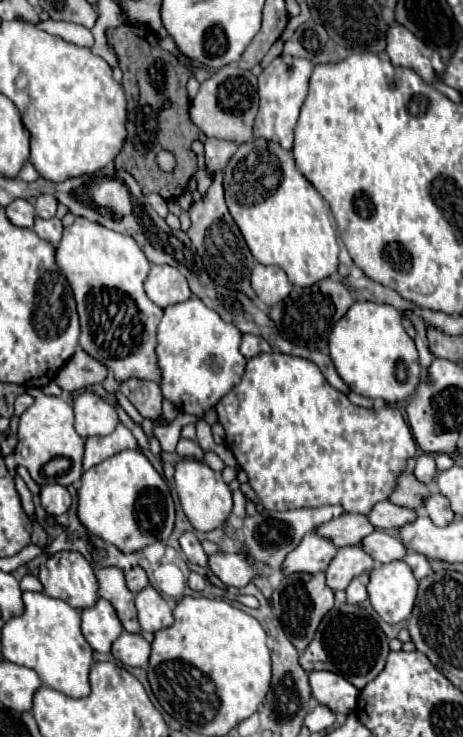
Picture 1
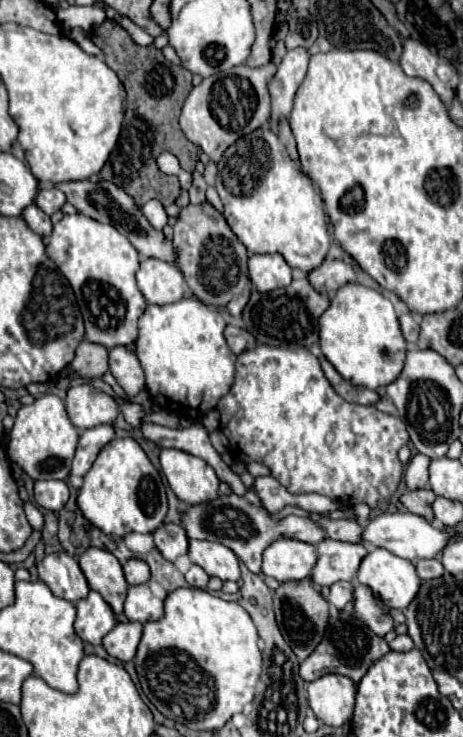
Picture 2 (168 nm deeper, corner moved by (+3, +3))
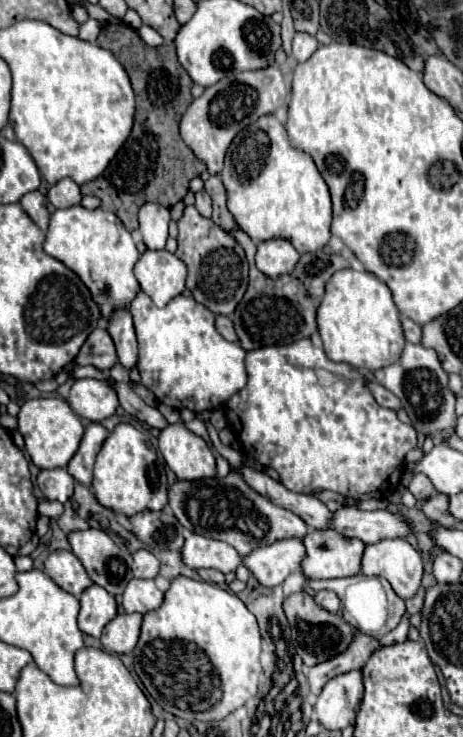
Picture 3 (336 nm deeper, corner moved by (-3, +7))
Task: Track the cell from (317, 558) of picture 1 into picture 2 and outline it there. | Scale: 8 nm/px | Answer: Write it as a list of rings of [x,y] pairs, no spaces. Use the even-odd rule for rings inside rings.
[[[277,539],[263,551],[261,571],[279,583],[301,581],[309,577],[315,565],[315,547],[297,539]]]

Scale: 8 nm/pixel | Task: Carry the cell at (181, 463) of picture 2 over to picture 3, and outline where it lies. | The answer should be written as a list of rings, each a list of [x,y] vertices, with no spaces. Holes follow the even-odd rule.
[[[183,423],[169,425],[159,435],[159,451],[177,479],[211,479],[217,475],[215,453],[207,443],[185,429]]]

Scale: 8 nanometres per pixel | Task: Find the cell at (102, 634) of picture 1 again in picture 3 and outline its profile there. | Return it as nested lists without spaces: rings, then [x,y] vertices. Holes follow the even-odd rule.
[[[91,585],[81,595],[79,629],[87,635],[101,637],[103,627],[117,615],[117,601],[103,587]]]

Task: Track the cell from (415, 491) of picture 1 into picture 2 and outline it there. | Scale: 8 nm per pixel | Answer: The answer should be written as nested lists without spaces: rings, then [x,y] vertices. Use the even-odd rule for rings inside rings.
[[[419,489],[419,491],[407,491],[403,497],[401,497],[401,503],[405,505],[405,509],[409,513],[415,513],[427,521],[433,521],[433,511],[431,511],[431,505],[435,501],[435,493],[429,491],[429,489]]]

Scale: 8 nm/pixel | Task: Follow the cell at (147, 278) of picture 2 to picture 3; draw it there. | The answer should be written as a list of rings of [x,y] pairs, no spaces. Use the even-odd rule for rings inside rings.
[[[145,251],[135,265],[135,277],[157,307],[185,291],[187,267],[169,251]]]

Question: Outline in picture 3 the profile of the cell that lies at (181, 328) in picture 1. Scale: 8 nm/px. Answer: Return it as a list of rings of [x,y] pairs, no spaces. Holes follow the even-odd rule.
[[[139,293],[135,301],[129,305],[129,311],[133,315],[137,341],[139,341],[139,375],[141,383],[157,397],[159,403],[165,403],[175,409],[191,409],[195,413],[211,411],[223,403],[237,391],[241,391],[247,383],[245,375],[245,349],[239,343],[231,343],[221,337],[221,333],[215,327],[215,315],[207,307],[201,307],[193,297],[179,295],[171,299],[165,307],[157,307],[149,295]]]

